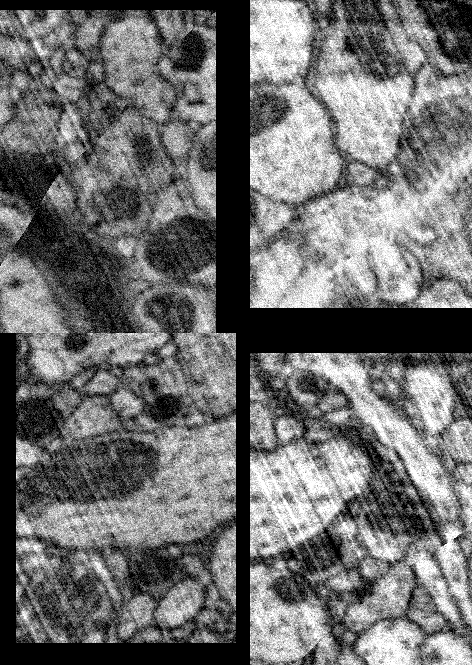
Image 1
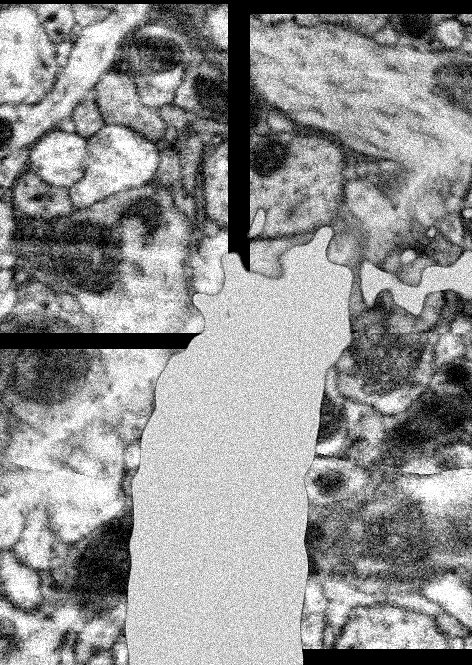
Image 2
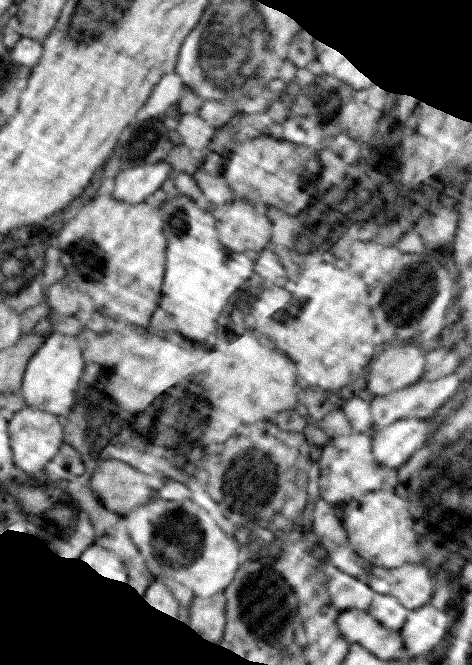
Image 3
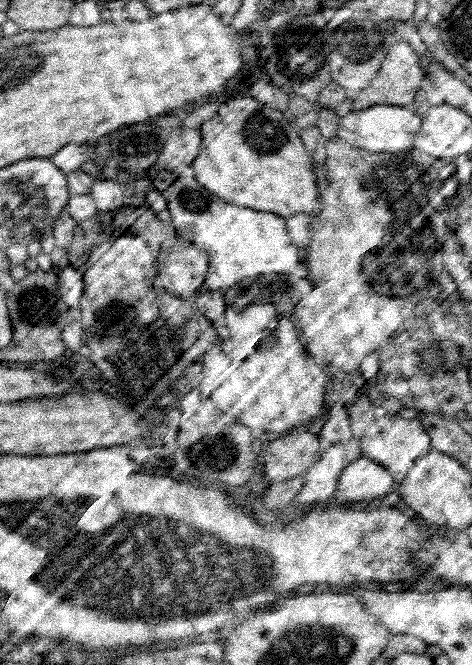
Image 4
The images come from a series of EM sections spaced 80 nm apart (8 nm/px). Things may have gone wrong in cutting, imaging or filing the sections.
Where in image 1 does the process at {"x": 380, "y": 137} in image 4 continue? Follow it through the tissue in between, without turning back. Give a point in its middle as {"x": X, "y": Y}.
{"x": 390, "y": 649}

